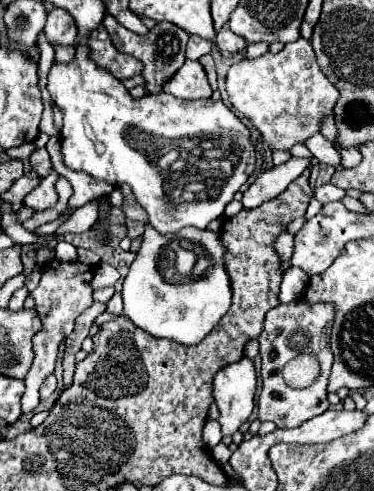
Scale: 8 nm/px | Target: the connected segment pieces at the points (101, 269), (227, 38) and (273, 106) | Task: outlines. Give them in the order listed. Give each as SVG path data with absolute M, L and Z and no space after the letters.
M99 262L95 266L95 276L93 276L93 288L95 290L113 286L117 280L119 280L119 270L115 266L105 264L105 262Z
M227 26L217 32L215 42L217 42L219 50L223 50L223 52L241 52L241 50L247 46L247 42L245 42L241 36L233 34Z
M299 38L295 42L285 44L285 48L279 54L267 52L267 54L255 58L255 60L245 58L245 60L233 64L229 68L229 72L227 72L227 94L229 94L231 104L243 116L247 116L253 124L257 124L255 128L261 132L263 140L273 150L287 150L295 142L305 142L311 134L319 132L319 122L323 120L325 114L333 114L333 106L335 106L335 102L339 98L337 88L319 70L313 46L305 38Z

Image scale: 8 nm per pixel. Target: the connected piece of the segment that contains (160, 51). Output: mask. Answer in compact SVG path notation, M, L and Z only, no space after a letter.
M107 14L103 18L103 24L107 26L115 46L119 52L125 52L125 54L131 54L135 58L139 58L143 64L145 64L145 70L143 70L143 78L147 80L147 92L151 94L159 94L161 92L161 86L163 82L167 82L185 62L185 48L187 48L187 42L189 42L189 32L185 32L183 28L171 24L171 22L157 22L147 34L135 34L131 30L127 30L125 26L121 26L117 22L115 16Z

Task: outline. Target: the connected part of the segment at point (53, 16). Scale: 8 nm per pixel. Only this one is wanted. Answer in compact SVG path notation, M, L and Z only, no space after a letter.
M53 8L47 14L45 36L51 46L75 46L77 40L77 26L71 14L63 8Z

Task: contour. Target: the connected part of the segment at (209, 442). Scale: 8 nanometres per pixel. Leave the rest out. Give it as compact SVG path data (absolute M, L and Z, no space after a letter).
M207 420L205 428L203 428L203 442L207 448L213 448L221 442L223 434L221 434L221 426L217 420Z

